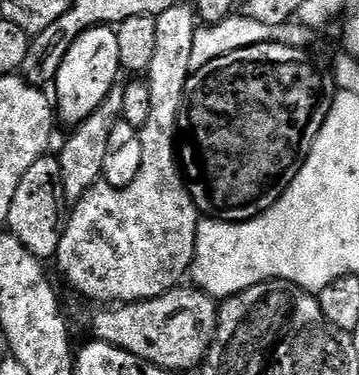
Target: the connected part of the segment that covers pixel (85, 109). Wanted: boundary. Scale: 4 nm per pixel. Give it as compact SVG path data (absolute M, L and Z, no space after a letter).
M105 26L102 28L91 28L70 46L70 54L62 58L62 66L58 66L58 74L54 81L56 96L54 104L58 109L58 116L68 123L68 126L81 124L110 94L110 90L117 87L116 80L122 76L122 69L118 62L118 38L115 27Z

